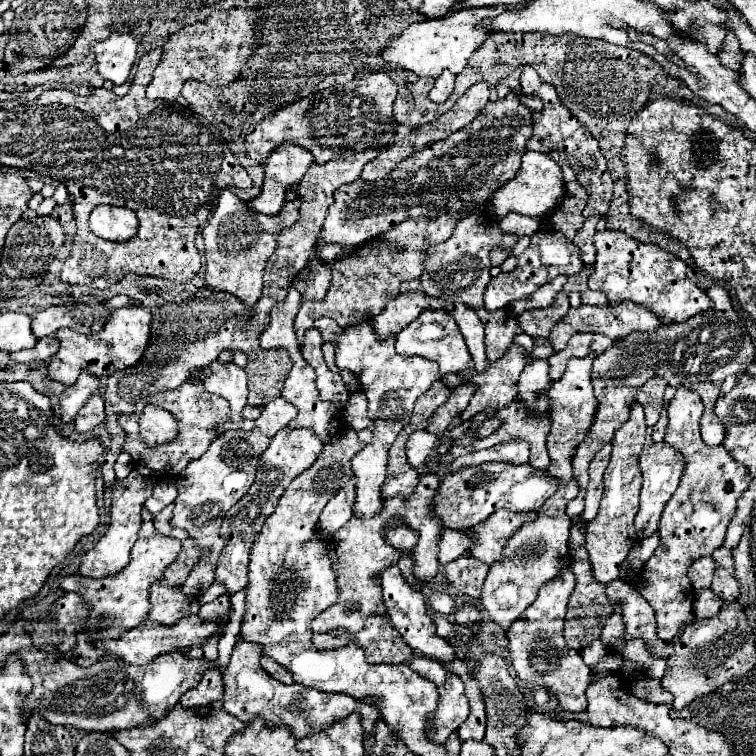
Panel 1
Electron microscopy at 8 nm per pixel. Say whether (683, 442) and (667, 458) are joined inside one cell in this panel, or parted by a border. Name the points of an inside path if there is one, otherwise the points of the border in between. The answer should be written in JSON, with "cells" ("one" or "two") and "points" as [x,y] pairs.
{"cells":"two","points":[[658,531],[662,512],[672,494],[678,489],[680,478],[682,478],[684,466],[686,465],[683,454],[664,441]]}

